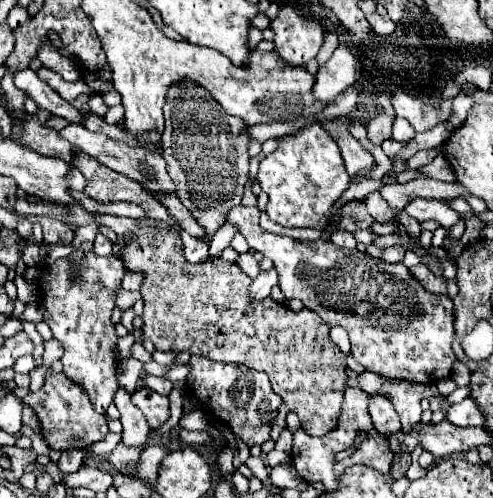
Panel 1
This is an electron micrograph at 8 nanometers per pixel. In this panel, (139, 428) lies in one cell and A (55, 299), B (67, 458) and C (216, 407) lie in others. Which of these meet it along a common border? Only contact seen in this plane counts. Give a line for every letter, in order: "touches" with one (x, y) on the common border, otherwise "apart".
A: touches (115, 394)
B: apart
C: apart

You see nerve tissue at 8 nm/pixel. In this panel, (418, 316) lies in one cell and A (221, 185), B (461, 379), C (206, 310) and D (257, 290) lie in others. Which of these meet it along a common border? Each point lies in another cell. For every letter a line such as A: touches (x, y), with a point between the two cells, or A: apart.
A: touches (230, 210)
B: touches (452, 367)
C: touches (318, 315)
D: touches (276, 273)

